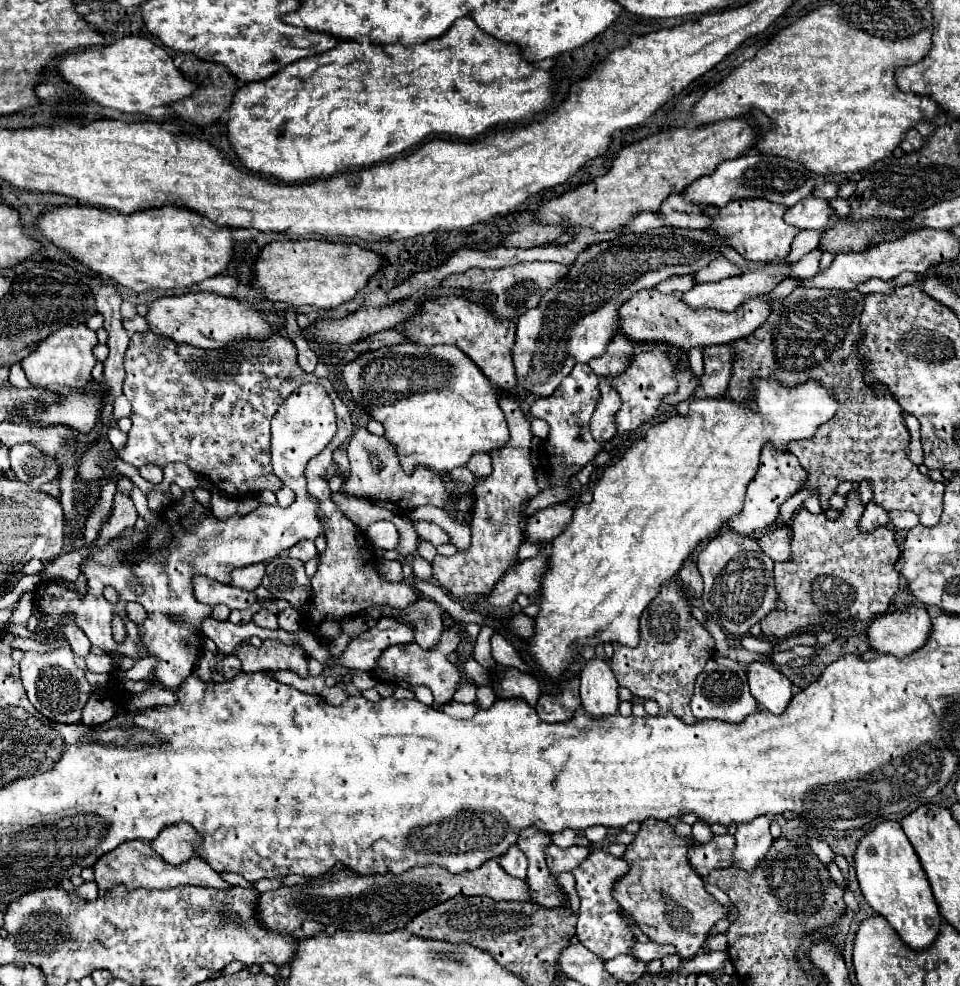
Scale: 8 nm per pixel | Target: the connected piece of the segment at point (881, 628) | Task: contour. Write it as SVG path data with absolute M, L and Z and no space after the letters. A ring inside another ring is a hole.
M907 606L901 612L873 620L867 638L869 648L895 658L907 658L929 638L931 618L923 606Z

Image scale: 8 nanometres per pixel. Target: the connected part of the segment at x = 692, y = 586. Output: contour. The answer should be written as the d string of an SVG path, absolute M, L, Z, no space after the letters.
M689 556L683 562L683 566L679 570L679 578L689 588L689 592L693 594L693 598L699 598L701 596L701 592L703 592L703 580L701 580L701 574L699 574L695 562L693 562L693 556Z

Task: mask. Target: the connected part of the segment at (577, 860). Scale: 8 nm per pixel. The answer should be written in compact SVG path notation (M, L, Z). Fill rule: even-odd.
M551 844L545 852L549 870L557 876L561 872L575 870L587 856L591 854L591 846L571 846L571 848L559 848Z

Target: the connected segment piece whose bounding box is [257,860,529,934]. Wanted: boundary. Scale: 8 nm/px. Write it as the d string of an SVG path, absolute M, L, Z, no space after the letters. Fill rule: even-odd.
M497 860L483 862L477 870L465 874L451 874L441 866L417 866L399 876L381 874L353 874L343 868L337 874L325 874L307 884L283 886L259 896L257 916L271 932L291 934L305 920L317 920L327 928L353 930L353 932L393 932L405 928L409 920L457 894L463 896L487 896L493 900L529 900L525 880L511 878Z

